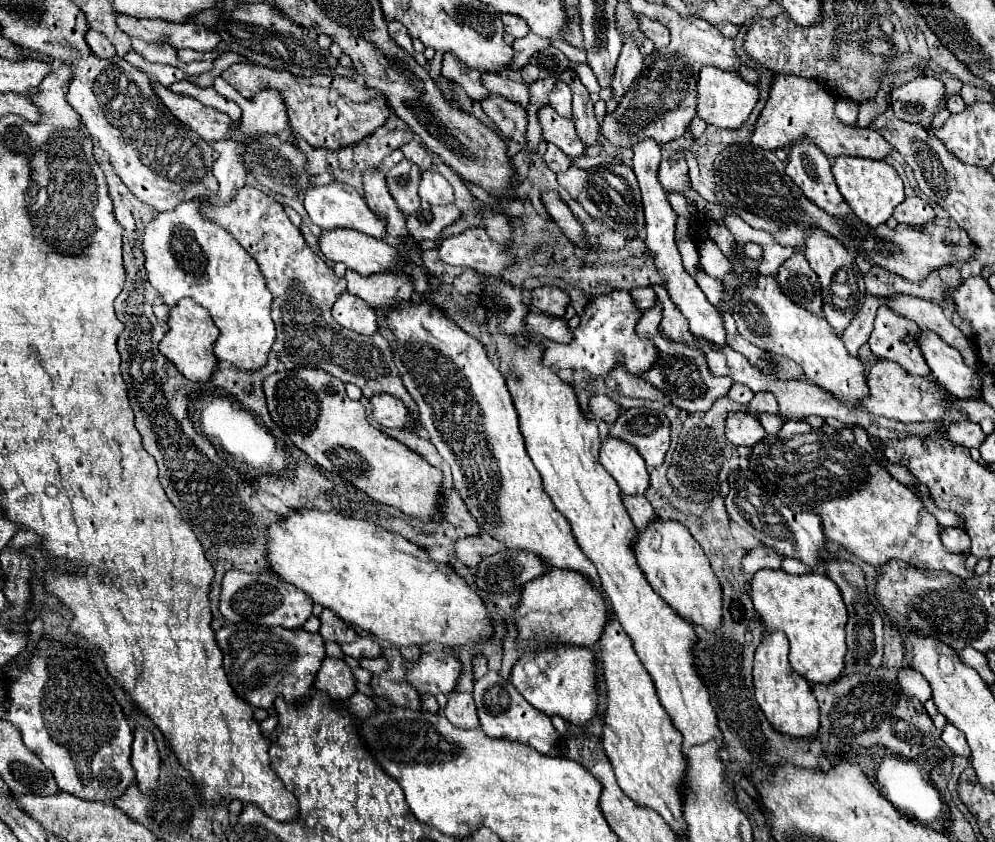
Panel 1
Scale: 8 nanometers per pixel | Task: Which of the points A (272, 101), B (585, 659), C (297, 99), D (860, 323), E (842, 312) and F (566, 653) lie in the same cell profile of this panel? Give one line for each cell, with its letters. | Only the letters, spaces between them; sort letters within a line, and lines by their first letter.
A
B F
C
D
E

